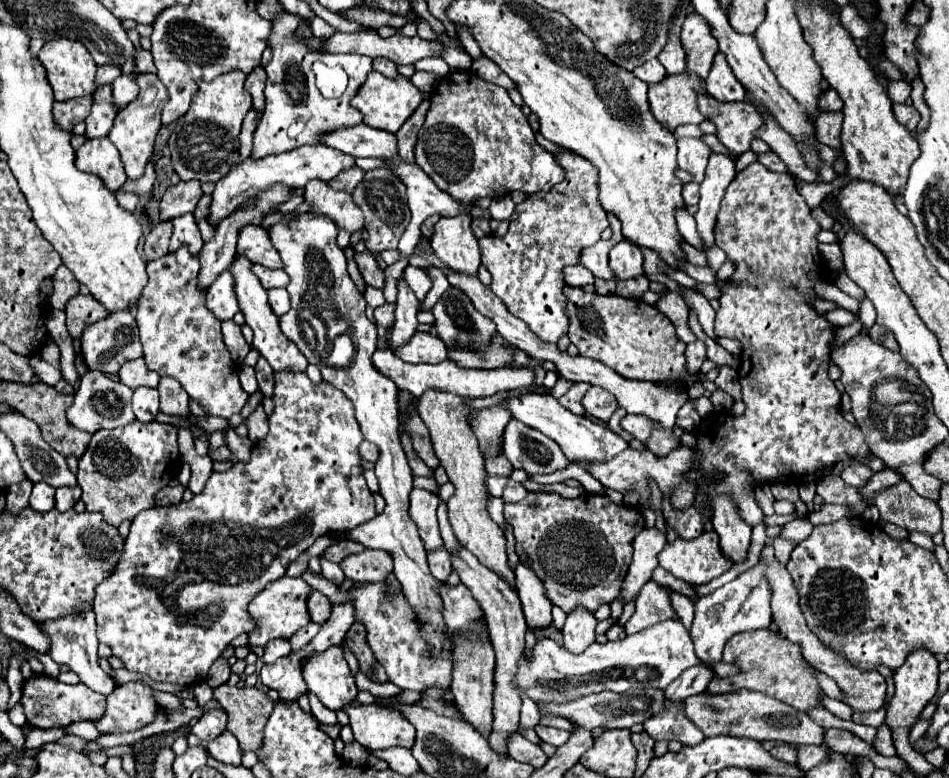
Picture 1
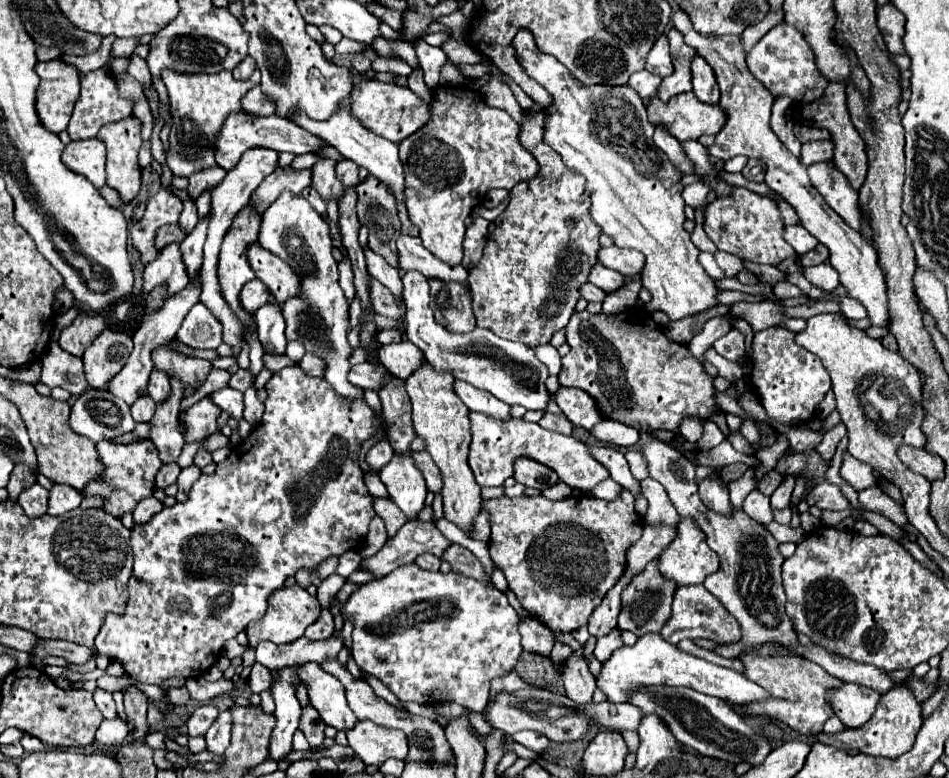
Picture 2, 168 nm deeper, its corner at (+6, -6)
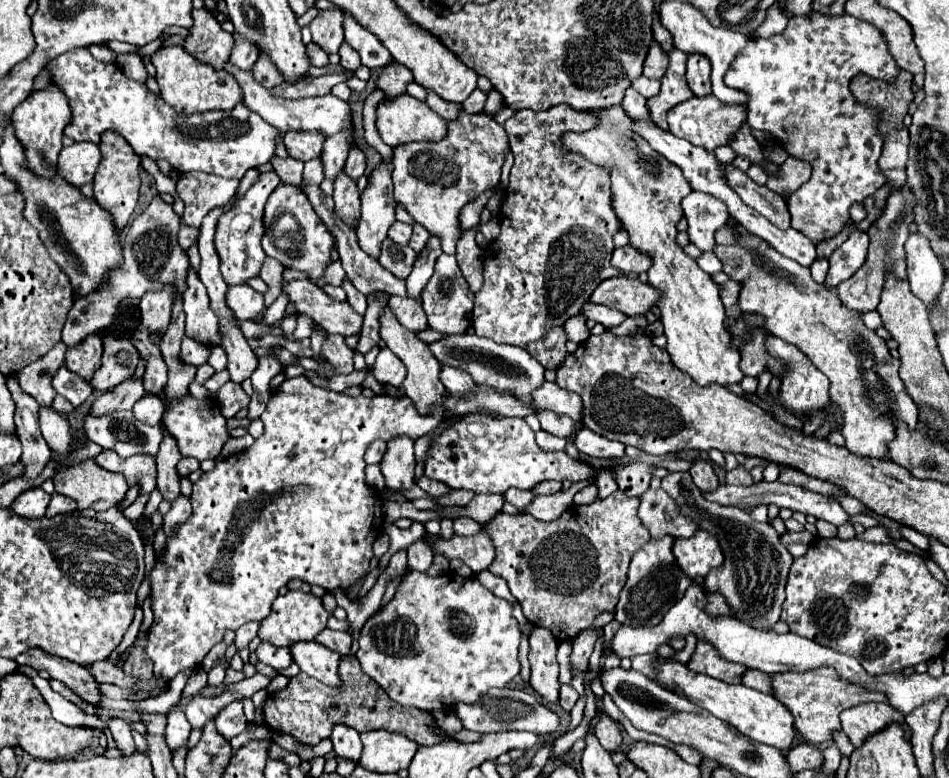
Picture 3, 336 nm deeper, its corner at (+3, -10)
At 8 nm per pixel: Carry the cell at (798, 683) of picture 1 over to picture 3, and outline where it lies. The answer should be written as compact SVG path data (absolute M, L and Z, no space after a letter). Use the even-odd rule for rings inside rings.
M817 667L803 673L777 673L777 675L771 675L771 687L773 687L775 699L779 699L791 711L795 719L795 729L799 731L799 735L811 745L821 745L829 741L831 733L841 729L839 713L843 709L859 703L867 703L867 701L887 701L883 693L873 693L849 681L839 679L833 667Z

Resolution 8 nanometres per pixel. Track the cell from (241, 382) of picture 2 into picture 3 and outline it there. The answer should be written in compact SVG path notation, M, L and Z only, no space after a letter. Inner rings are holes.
M229 381L219 389L219 405L221 405L221 413L223 417L233 417L239 409L249 405L249 395L243 391L241 385Z

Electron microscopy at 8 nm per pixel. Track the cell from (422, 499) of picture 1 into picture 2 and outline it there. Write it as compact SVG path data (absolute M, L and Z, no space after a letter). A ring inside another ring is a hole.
M394 453L390 463L384 465L378 475L386 485L390 499L402 509L402 513L408 519L416 519L416 513L424 507L428 489L422 473L414 465L412 453Z

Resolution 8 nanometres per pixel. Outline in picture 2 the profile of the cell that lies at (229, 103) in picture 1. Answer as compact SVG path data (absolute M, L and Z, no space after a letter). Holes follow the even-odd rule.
M162 71L162 81L168 89L170 97L170 111L172 111L172 131L170 131L170 151L166 153L166 161L174 175L190 177L194 171L210 169L216 165L214 161L214 141L216 133L222 127L226 115L240 107L240 99L250 91L250 87L260 83L260 73L254 71L252 77L244 81L236 81L232 71L222 71L216 75L206 73L176 73L176 71Z

